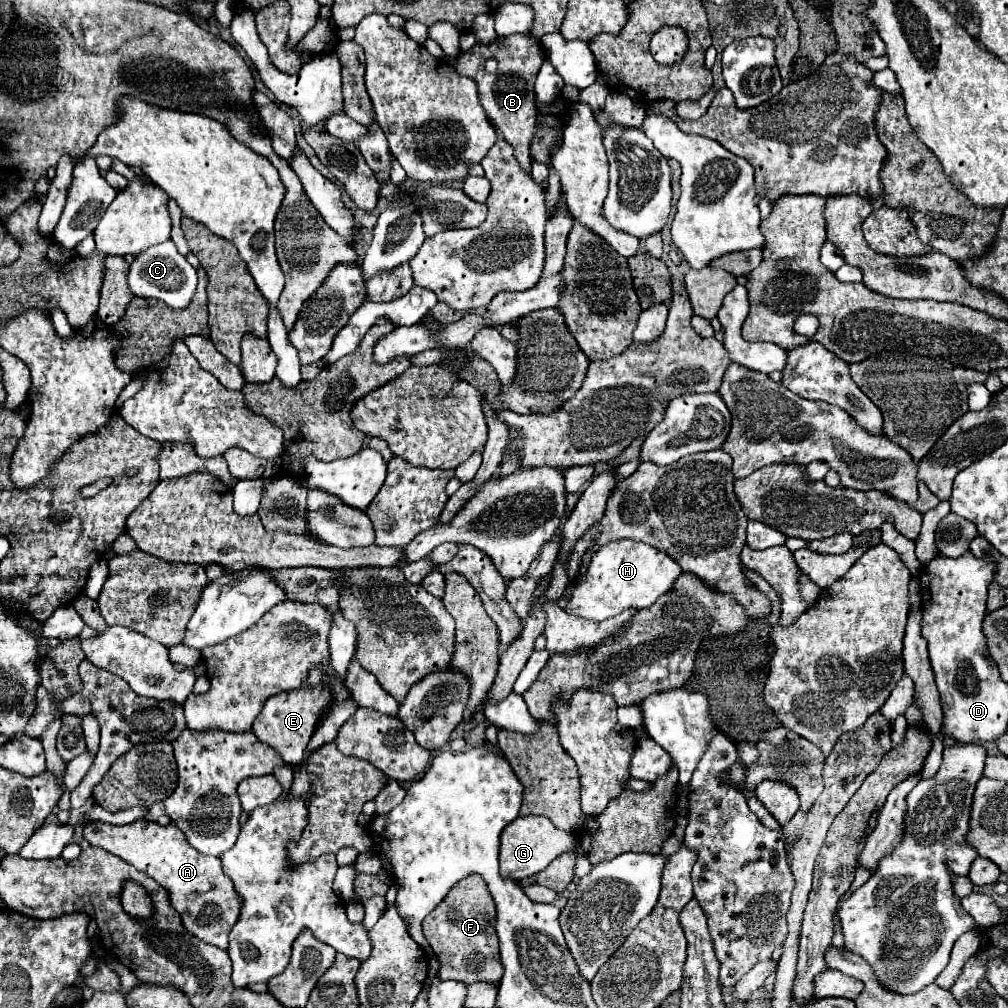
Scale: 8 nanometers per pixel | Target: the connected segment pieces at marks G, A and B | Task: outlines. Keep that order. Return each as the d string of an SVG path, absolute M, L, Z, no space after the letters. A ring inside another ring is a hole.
M518 816L500 834L500 874L512 880L534 876L540 870L544 870L550 864L550 860L558 858L566 850L574 850L576 846L578 846L578 840L574 838L574 834L556 828L548 818Z
M144 818L126 826L88 822L82 836L90 846L104 848L124 858L128 864L160 882L170 892L170 902L182 916L182 924L190 934L222 950L228 948L228 932L240 916L242 900L230 878L222 872L220 858L204 856L194 850L174 824L160 826L156 822L146 822Z
M522 34L520 38L512 38L512 36L506 38L506 46L498 42L476 44L472 50L462 52L456 58L456 72L472 78L478 84L478 98L488 120L502 132L504 140L514 146L514 156L518 158L520 168L526 172L530 172L530 164L532 164L530 138L534 138L534 126L536 126L534 80L544 60L546 60L546 52L542 44ZM488 58L494 58L498 62L498 70L494 74L488 74L484 70L484 62Z

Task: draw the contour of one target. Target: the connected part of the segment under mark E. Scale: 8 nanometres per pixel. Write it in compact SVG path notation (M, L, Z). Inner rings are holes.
M314 666L314 670L310 670L310 678L306 678L306 688L274 694L266 700L262 712L252 724L252 732L260 738L260 742L274 748L280 758L284 758L284 764L296 766L302 762L304 748L310 742L318 722L332 706L332 700L330 686L326 686L326 678L322 678L322 666Z

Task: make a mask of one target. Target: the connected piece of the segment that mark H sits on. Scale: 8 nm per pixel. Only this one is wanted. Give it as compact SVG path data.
M614 540L592 554L588 570L580 580L574 582L572 596L566 602L564 610L572 616L580 616L592 622L602 622L606 618L618 616L628 608L642 610L652 606L656 598L666 594L680 574L682 568L672 558L668 558L668 554L662 554L660 550L642 542Z

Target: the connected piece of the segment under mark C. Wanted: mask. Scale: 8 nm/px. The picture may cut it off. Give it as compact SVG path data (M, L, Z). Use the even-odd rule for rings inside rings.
M166 240L158 246L150 246L150 250L142 250L134 258L128 270L128 286L130 292L138 298L158 298L166 302L170 308L186 308L196 290L196 270L186 262L182 254L178 254L172 240Z

